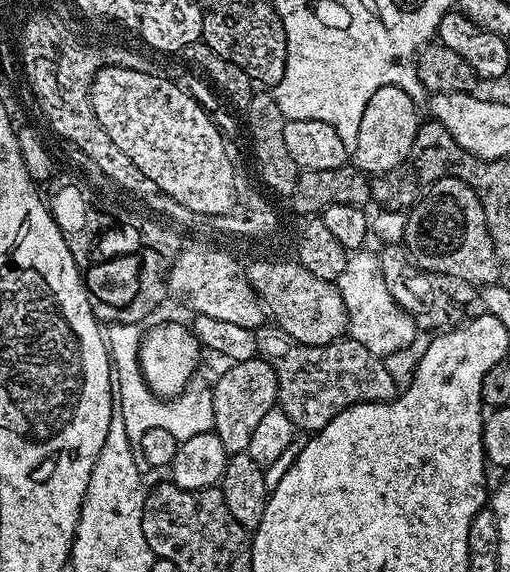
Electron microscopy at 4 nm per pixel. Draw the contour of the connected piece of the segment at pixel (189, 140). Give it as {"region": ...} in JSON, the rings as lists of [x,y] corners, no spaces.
{"region":[[[125,64],[119,66],[103,65],[94,73],[94,83],[90,86],[90,103],[92,112],[96,112],[96,120],[100,120],[100,128],[112,136],[112,144],[156,184],[174,202],[179,202],[192,212],[213,216],[218,210],[230,206],[233,191],[230,162],[223,154],[223,131],[218,131],[219,123],[206,122],[202,118],[202,110],[198,110],[198,102],[190,102],[186,98],[186,89],[166,86],[166,82],[158,82],[158,78],[149,78],[148,72],[131,70]]]}

